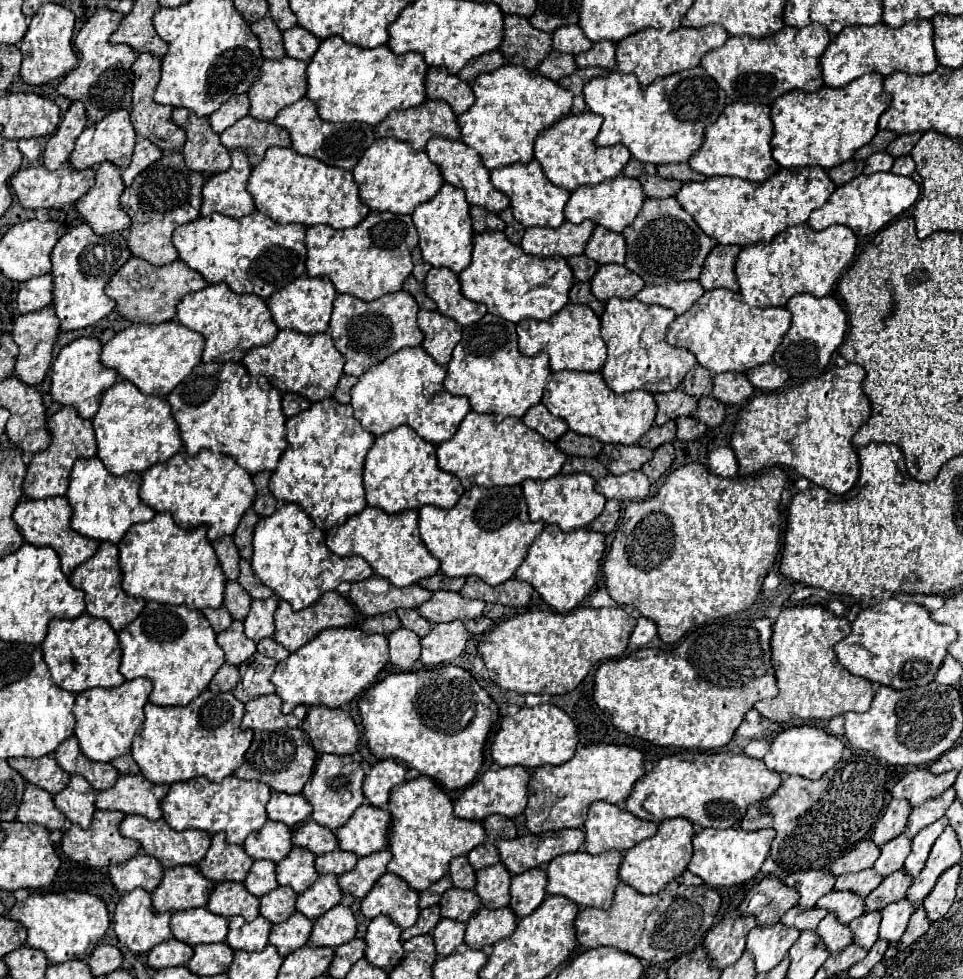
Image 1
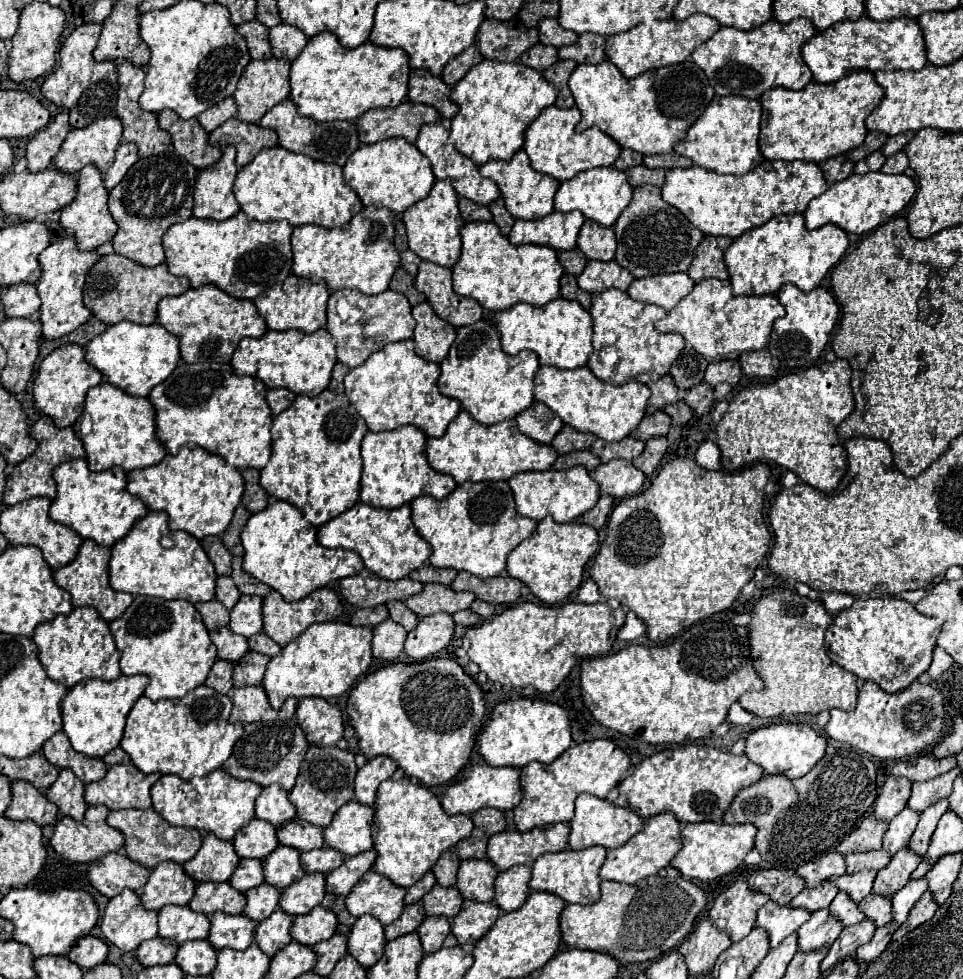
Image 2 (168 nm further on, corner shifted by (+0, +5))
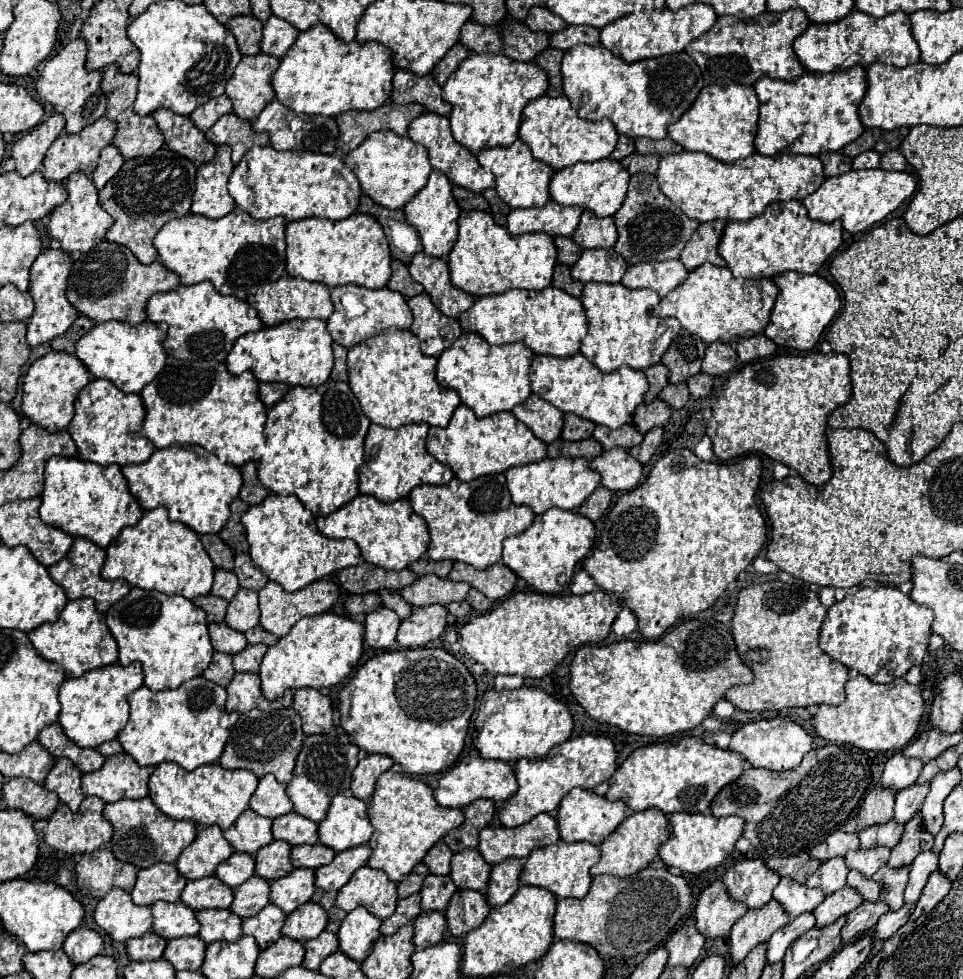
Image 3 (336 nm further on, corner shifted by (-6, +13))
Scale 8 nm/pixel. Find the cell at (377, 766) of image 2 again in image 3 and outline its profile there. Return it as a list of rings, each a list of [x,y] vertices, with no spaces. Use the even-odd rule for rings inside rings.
[[[368,754],[358,762],[352,774],[352,792],[360,800],[368,800],[374,794],[374,786],[380,774],[390,770],[394,766],[394,760],[382,754]]]

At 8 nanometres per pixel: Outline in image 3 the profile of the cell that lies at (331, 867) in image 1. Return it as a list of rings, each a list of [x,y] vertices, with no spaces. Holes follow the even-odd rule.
[[[316,842],[312,846],[294,846],[292,848],[292,864],[294,868],[320,868],[324,864],[330,864],[334,860],[336,852],[322,842]]]

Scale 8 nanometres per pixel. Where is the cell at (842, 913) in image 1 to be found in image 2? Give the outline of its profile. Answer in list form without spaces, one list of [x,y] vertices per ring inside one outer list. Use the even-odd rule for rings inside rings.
[[[862,870],[856,874],[844,874],[844,876],[834,876],[832,884],[836,884],[840,890],[848,892],[854,902],[860,902],[868,892],[872,890],[872,882],[876,878],[876,872],[872,870]]]

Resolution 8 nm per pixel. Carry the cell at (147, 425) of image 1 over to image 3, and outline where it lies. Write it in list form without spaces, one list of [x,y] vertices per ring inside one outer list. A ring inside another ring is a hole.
[[[90,380],[80,391],[76,402],[68,432],[72,434],[82,460],[90,460],[100,466],[124,466],[146,462],[154,454],[156,448],[150,444],[150,440],[146,440],[146,436],[142,436],[142,420],[146,418],[146,410],[142,408],[138,394],[118,392],[110,380]]]

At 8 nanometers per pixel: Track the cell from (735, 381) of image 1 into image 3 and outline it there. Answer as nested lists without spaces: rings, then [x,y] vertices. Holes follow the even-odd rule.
[[[714,342],[708,344],[706,348],[706,356],[702,360],[702,372],[710,376],[726,376],[736,368],[736,364],[738,364],[738,356],[734,352],[734,346]]]

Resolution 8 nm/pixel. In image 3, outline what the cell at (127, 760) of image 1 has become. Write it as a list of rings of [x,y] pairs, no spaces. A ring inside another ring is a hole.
[[[110,740],[110,742],[104,742],[104,744],[100,744],[98,746],[98,750],[102,752],[102,756],[112,756],[112,754],[122,754],[124,752],[124,748],[120,746],[120,742],[118,740]]]

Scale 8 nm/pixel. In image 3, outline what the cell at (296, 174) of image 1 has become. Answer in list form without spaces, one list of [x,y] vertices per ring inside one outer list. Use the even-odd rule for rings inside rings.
[[[272,146],[250,148],[242,162],[234,168],[228,190],[236,200],[236,206],[256,220],[284,216],[288,222],[312,216],[328,220],[348,218],[358,210],[362,196],[358,178],[340,156],[298,150],[280,152]]]

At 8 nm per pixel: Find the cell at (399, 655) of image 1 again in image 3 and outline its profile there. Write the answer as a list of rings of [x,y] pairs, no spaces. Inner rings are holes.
[[[380,606],[378,610],[370,612],[366,616],[366,636],[364,642],[372,648],[388,650],[396,646],[396,632],[400,628],[400,616],[396,612],[390,612],[390,608]]]

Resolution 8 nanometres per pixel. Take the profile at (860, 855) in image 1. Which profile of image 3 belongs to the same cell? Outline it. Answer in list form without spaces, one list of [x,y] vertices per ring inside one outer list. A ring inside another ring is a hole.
[[[874,788],[862,802],[858,814],[846,822],[844,832],[862,832],[870,824],[886,824],[894,816],[894,790],[888,788]]]

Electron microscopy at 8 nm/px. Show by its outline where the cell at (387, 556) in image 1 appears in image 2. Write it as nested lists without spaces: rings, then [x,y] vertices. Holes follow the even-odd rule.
[[[356,502],[350,510],[320,526],[316,538],[324,548],[346,548],[358,552],[364,566],[384,580],[406,578],[412,570],[422,568],[428,562],[432,550],[412,524],[410,504],[392,510],[376,510],[364,502]]]

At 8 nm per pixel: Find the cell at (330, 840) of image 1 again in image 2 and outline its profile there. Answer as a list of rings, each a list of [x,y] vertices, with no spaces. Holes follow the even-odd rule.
[[[290,820],[290,822],[282,824],[276,830],[276,836],[278,836],[278,842],[282,846],[290,846],[290,848],[296,848],[300,852],[324,846],[322,828],[316,828],[308,822],[302,822],[302,820]]]

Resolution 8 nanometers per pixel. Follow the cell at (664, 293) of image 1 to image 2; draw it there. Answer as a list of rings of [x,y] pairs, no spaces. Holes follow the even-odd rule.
[[[678,272],[678,274],[658,274],[658,276],[648,276],[648,278],[636,278],[626,294],[632,300],[640,302],[650,302],[658,304],[664,310],[672,310],[690,290],[694,282],[690,276]]]

